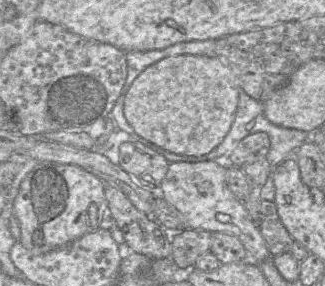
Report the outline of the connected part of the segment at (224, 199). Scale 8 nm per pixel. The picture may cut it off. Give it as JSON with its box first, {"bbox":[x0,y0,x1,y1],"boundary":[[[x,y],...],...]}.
{"bbox":[160,158,271,265],"boundary":[[[226,158],[212,161],[169,163],[168,171],[160,186],[161,197],[183,216],[185,229],[222,232],[235,236],[246,249],[249,264],[259,265],[271,257],[265,239],[256,222],[247,212],[244,202],[237,199],[226,184]]]}

